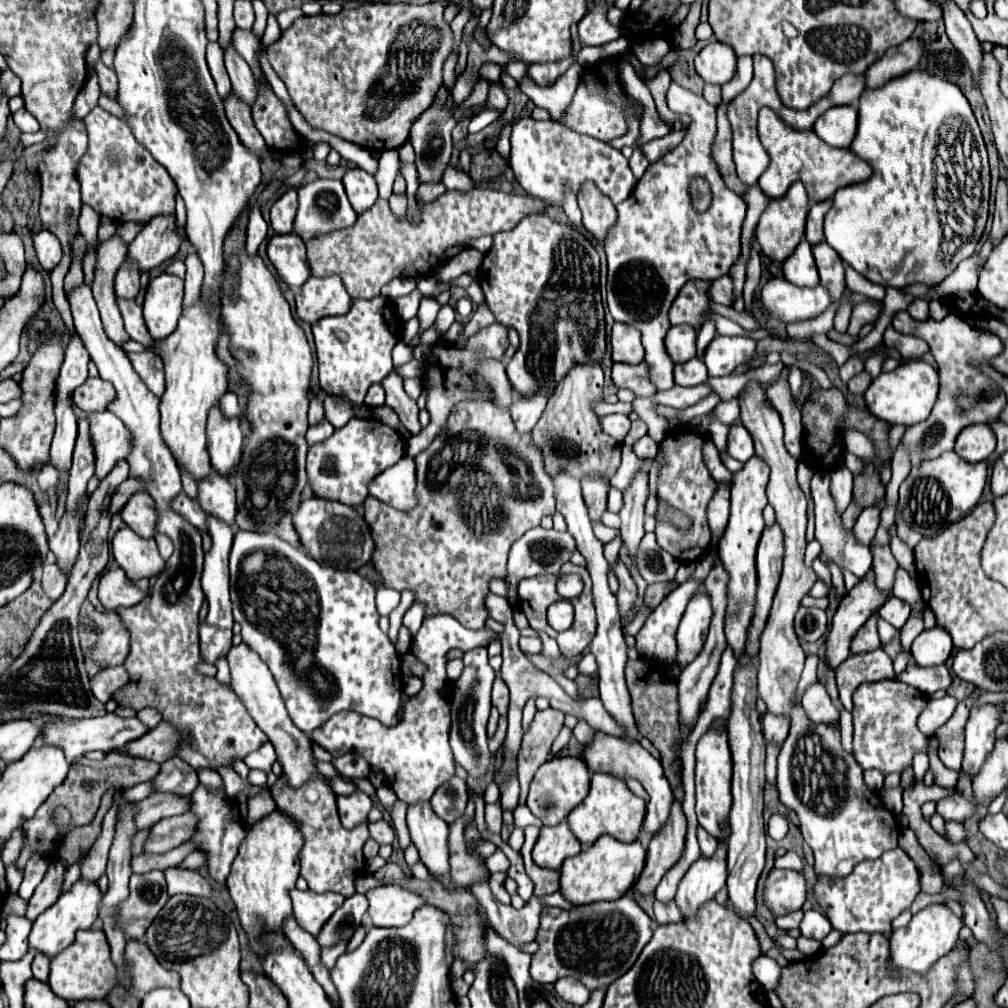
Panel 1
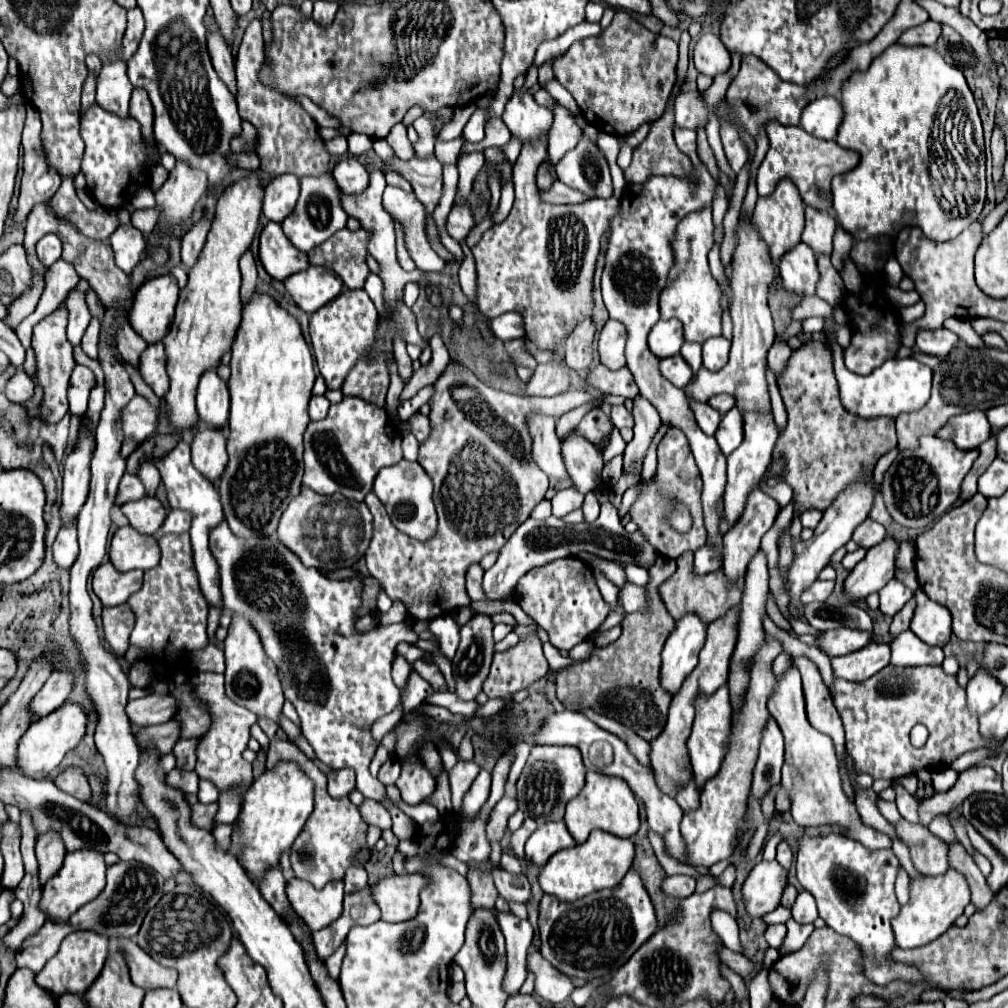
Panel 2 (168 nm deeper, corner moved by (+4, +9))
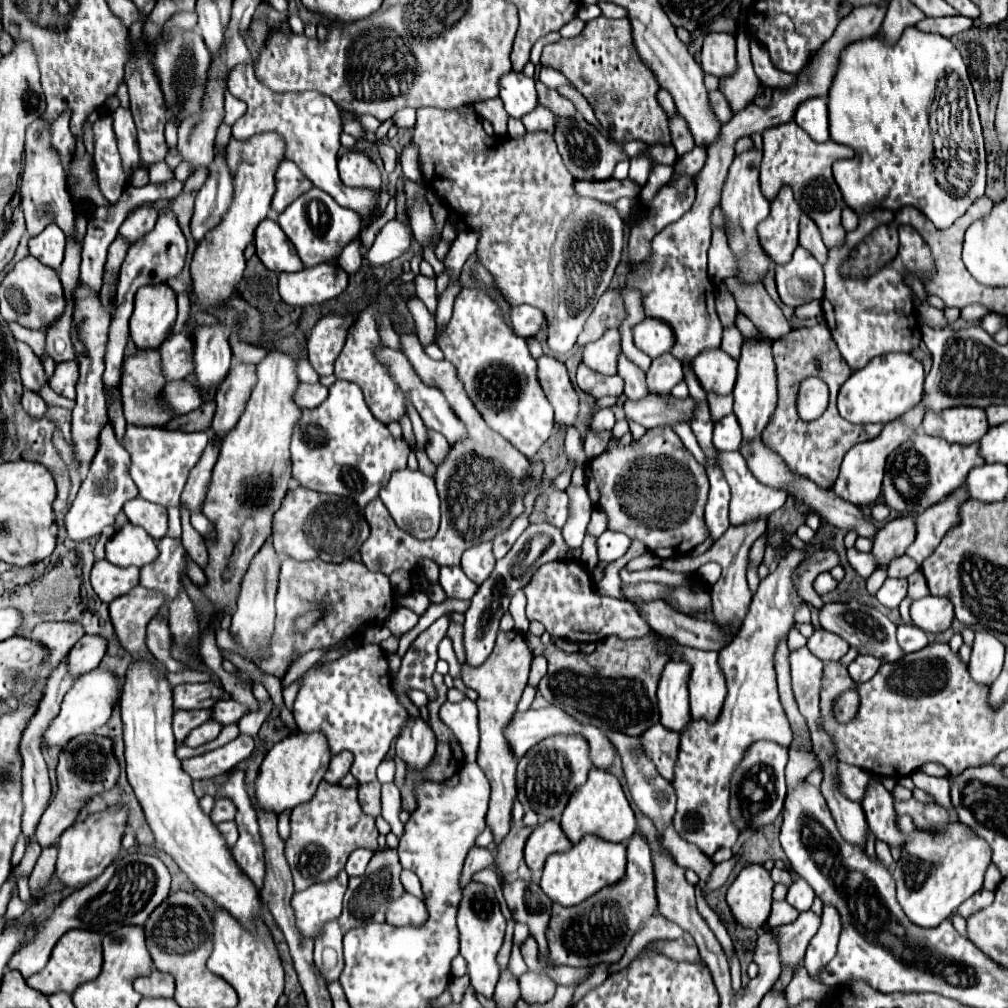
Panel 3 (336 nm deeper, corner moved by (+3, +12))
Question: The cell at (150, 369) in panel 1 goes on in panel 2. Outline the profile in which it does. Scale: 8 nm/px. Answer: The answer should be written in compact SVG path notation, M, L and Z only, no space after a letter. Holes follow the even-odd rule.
M161 342L147 346L147 350L141 354L139 372L143 380L153 388L153 392L163 398L169 388L169 376L165 370L165 348Z

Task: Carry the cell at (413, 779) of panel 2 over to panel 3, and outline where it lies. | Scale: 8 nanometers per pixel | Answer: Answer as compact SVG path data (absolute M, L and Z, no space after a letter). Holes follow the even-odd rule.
M410 717L410 723L402 729L402 735L398 735L394 749L396 757L406 763L408 771L422 773L430 765L436 749L436 739L430 725L422 719L416 721Z

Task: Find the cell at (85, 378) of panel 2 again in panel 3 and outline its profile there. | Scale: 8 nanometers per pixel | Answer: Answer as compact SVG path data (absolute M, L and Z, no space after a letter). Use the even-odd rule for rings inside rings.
M62 361L56 365L56 371L50 379L50 387L68 399L76 399L76 383L80 379L80 369L76 361Z

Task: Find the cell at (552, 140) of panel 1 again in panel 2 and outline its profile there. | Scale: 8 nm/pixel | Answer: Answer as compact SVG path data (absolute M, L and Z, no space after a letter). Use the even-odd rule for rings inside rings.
M515 92L503 112L503 122L521 142L539 138L549 132L553 124L553 114L535 102L529 92Z

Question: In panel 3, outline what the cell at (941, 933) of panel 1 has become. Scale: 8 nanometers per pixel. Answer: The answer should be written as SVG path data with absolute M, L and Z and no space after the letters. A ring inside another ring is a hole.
M950 823L942 835L918 831L918 835L902 847L902 857L892 873L898 885L898 903L914 925L934 929L956 913L968 897L982 889L988 865L990 847L964 823Z

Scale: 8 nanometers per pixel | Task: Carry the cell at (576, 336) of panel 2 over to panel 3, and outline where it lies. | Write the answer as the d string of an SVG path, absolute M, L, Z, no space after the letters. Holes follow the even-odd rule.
M606 291L602 299L596 303L592 315L588 317L584 331L578 337L578 345L584 347L586 343L592 343L602 337L602 333L610 327L616 327L622 319L622 297L618 291Z

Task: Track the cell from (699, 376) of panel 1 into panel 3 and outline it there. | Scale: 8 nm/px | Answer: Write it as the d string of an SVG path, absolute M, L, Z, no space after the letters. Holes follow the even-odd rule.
M664 353L658 359L654 359L650 371L646 373L650 393L652 391L670 393L672 387L678 385L682 379L684 379L682 363L672 353Z

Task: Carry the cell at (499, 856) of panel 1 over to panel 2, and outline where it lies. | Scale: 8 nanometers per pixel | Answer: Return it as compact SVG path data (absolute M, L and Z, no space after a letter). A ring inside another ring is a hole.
M503 854L500 862L500 867L513 874L520 874L522 872L521 862L514 855Z

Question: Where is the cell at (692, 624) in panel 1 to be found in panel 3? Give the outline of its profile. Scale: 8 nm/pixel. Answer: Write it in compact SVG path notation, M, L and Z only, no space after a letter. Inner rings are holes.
M684 661L666 663L658 683L660 723L674 731L682 731L686 727L686 719L690 719L688 707L690 671L692 671L690 665Z

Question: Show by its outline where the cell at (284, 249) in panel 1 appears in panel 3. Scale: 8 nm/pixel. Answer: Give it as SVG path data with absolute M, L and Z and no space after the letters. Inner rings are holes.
M264 219L258 225L254 245L256 245L256 255L270 271L282 273L282 271L304 269L302 261L298 259L298 253L294 251L294 245L290 243L290 239L286 239L286 233L272 219Z

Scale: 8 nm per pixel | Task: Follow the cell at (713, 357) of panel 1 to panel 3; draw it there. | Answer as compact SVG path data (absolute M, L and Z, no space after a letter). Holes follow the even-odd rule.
M706 349L692 359L694 373L702 379L702 387L710 393L730 395L736 383L736 361L718 349Z

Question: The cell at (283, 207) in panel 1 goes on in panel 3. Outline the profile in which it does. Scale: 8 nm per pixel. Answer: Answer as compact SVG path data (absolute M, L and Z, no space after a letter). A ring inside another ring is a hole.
M282 161L276 171L276 193L272 199L272 209L276 213L282 213L294 199L298 199L310 187L312 183L302 175L302 171L294 163Z

